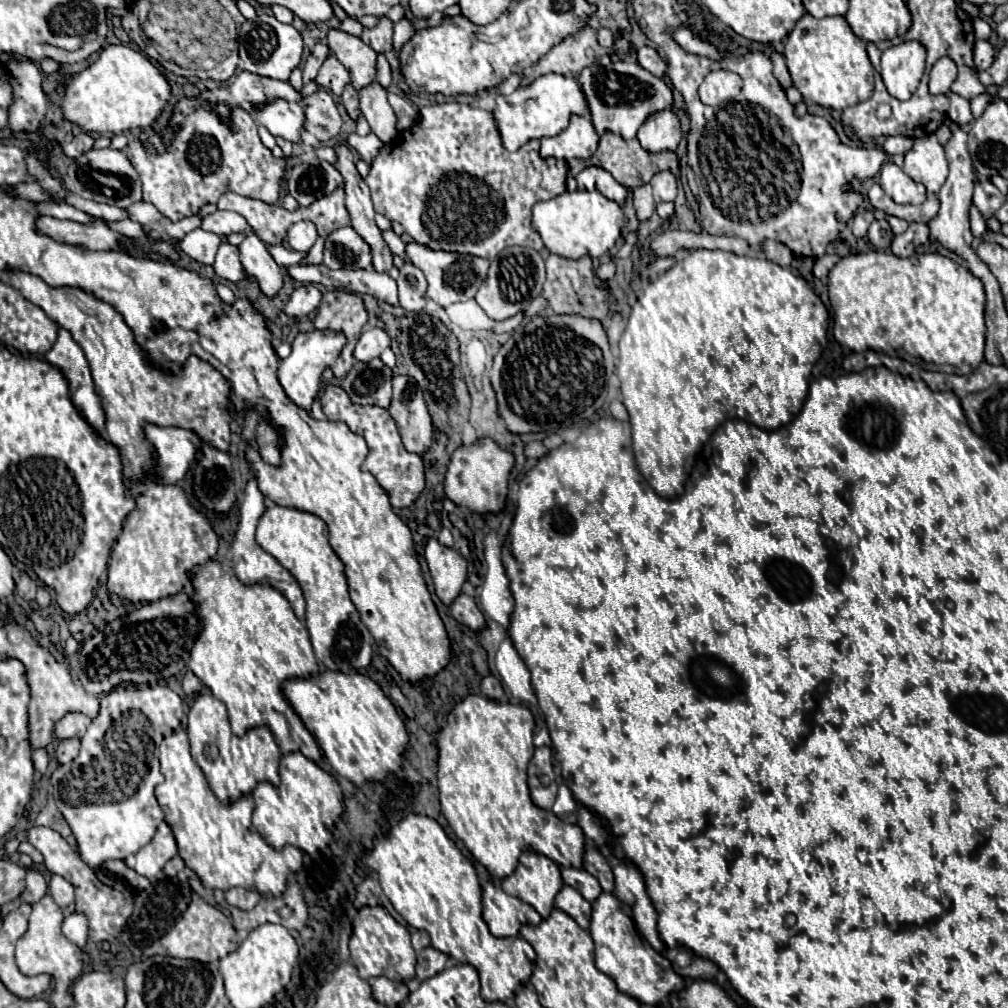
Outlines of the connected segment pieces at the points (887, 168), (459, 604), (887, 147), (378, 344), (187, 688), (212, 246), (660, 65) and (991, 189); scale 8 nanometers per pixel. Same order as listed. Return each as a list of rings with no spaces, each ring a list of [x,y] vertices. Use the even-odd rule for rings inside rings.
[[[890,160],[882,166],[878,184],[896,204],[922,204],[926,200],[926,188],[922,184],[916,184]]]
[[[460,594],[460,596],[452,602],[450,614],[452,614],[452,618],[456,618],[460,624],[468,626],[468,628],[474,630],[474,632],[486,628],[486,618],[484,618],[484,614],[478,610],[474,598],[470,598],[470,596],[466,596],[466,594]]]
[[[888,136],[886,142],[884,142],[884,152],[888,156],[894,156],[894,154],[904,154],[906,150],[910,150],[914,144],[912,138],[906,138],[906,136]]]
[[[366,328],[356,342],[354,358],[360,362],[370,362],[390,346],[390,338],[382,328]]]
[[[188,670],[186,672],[186,676],[184,676],[184,680],[182,680],[182,688],[184,688],[184,692],[186,692],[186,696],[194,696],[196,692],[200,692],[202,690],[202,682]]]
[[[196,228],[194,232],[190,232],[182,240],[178,240],[178,246],[190,258],[194,258],[202,264],[212,264],[214,254],[220,246],[220,236],[214,232],[206,232],[202,228]]]
[[[650,46],[638,48],[638,62],[642,68],[646,68],[658,78],[662,78],[668,72],[668,62],[658,54],[656,48],[650,48]]]
[[[978,180],[974,184],[974,204],[978,206],[984,218],[990,218],[994,210],[998,210],[1004,202],[1006,198],[1000,194],[1000,190],[990,180]]]

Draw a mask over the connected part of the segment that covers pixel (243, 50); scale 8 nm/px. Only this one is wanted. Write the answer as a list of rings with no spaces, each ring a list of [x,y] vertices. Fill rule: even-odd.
[[[260,14],[254,20],[246,20],[240,28],[238,44],[240,44],[240,60],[244,70],[282,82],[286,82],[292,70],[298,68],[304,50],[300,32],[292,24],[282,24],[270,14]]]

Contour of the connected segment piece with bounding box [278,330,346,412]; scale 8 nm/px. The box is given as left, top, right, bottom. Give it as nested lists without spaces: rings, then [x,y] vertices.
[[[312,330],[312,332],[298,334],[294,338],[292,354],[288,358],[284,358],[280,362],[280,368],[278,368],[280,384],[294,404],[298,404],[306,412],[310,412],[310,404],[320,390],[322,372],[336,362],[336,358],[340,356],[340,350],[344,346],[346,346],[346,336],[340,330]]]

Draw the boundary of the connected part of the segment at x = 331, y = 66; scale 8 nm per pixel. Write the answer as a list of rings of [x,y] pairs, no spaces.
[[[328,58],[316,76],[316,84],[322,88],[330,88],[336,96],[340,96],[346,84],[350,84],[350,74],[336,58]]]

